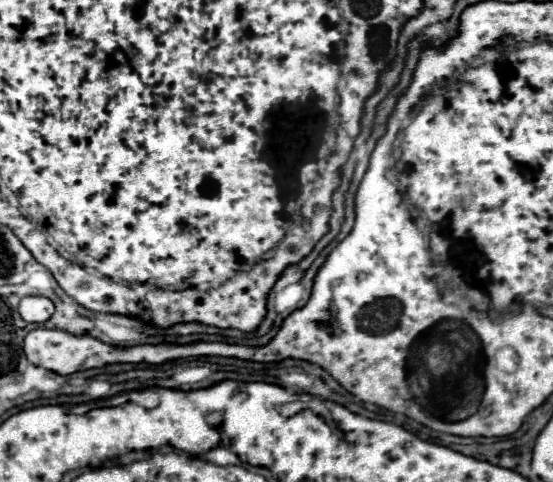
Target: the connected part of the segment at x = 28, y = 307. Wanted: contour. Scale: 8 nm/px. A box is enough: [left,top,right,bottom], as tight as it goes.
[18,296,54,324]

